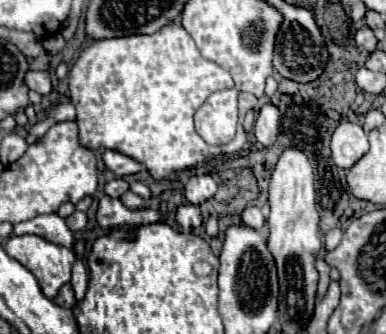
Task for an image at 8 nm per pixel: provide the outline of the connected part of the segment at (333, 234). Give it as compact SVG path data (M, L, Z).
M330 229L326 233L326 237L324 237L324 249L326 251L334 251L338 247L340 239L342 239L342 231L340 229Z

